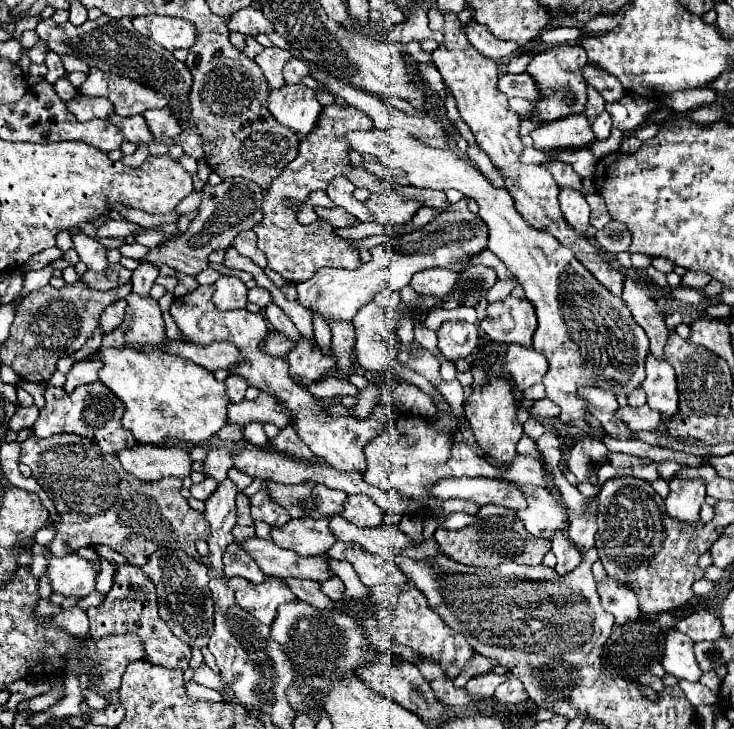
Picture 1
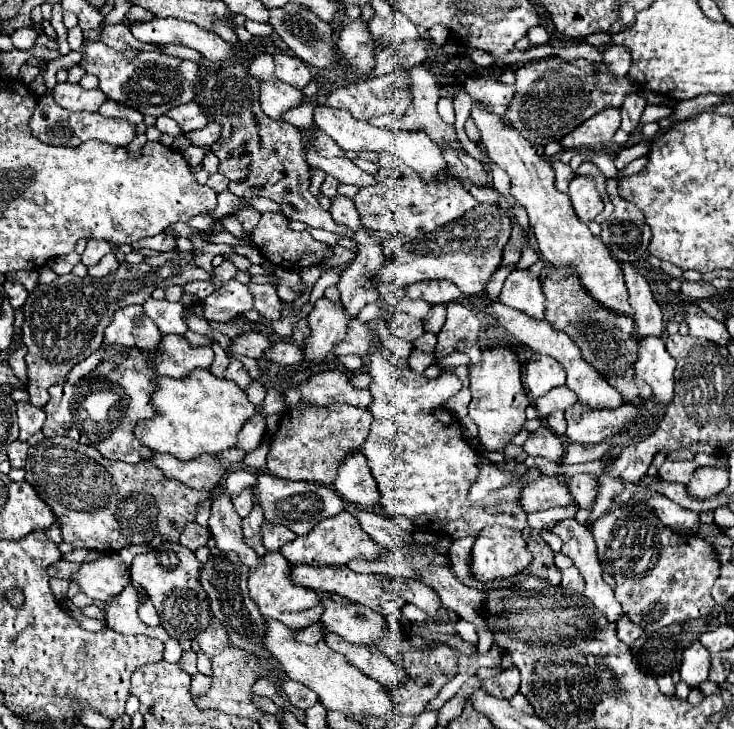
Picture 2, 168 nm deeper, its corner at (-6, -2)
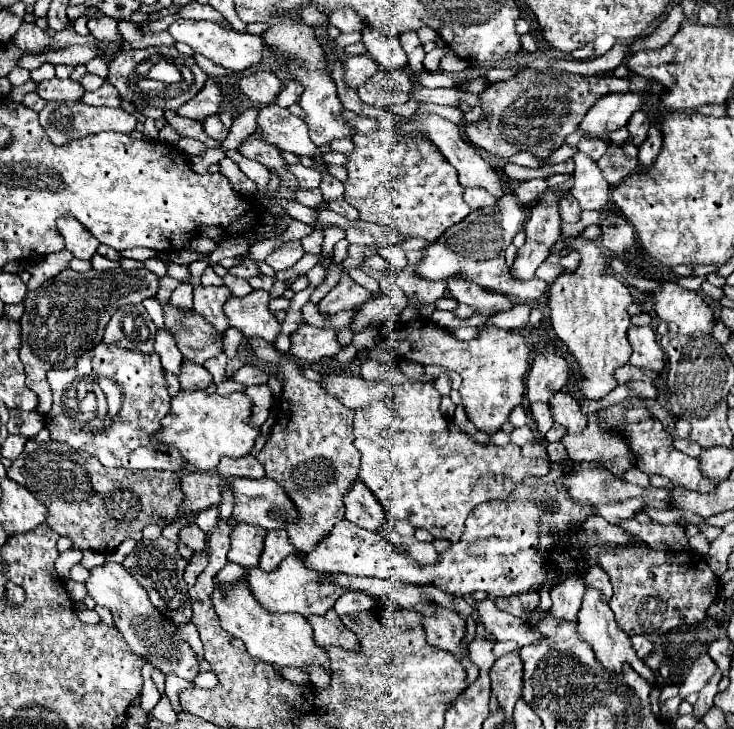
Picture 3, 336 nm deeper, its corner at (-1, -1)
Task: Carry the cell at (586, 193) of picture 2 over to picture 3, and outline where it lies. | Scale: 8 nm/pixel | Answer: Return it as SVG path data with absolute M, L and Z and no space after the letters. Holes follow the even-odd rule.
M576 152L572 160L576 164L570 190L572 196L582 210L602 210L610 200L610 184L604 180L602 170L582 152Z

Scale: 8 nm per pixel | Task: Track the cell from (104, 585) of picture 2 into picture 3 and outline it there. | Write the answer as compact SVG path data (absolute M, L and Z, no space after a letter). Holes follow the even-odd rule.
M104 562L102 566L90 568L90 576L84 586L96 604L108 608L112 616L116 616L116 628L126 638L130 650L134 650L138 656L144 656L156 668L162 668L164 674L176 674L188 682L194 680L198 674L198 660L194 652L182 638L176 640L176 626L170 626L170 622L158 614L158 610L150 604L142 584L128 570L124 570L120 562Z

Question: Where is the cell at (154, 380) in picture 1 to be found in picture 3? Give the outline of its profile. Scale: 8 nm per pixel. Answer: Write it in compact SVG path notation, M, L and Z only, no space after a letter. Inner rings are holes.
M180 390L172 396L170 412L164 416L164 424L158 434L150 438L150 446L174 448L180 456L192 464L200 472L216 470L220 456L240 458L250 452L254 440L258 438L258 430L248 426L252 402L244 392L232 392L228 396L208 394L206 390Z

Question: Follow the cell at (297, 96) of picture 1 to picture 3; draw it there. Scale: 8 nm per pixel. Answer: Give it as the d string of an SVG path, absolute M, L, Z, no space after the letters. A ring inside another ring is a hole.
M258 70L248 76L242 76L238 86L240 86L240 92L258 106L274 104L282 90L282 82L278 80L278 76L268 70Z

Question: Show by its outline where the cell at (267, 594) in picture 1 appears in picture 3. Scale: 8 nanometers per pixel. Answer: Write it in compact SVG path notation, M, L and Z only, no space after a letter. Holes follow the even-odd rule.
M290 554L288 558L284 558L280 562L280 566L272 572L262 570L260 566L250 568L246 582L250 586L250 592L254 594L254 598L258 600L258 604L266 610L266 612L296 612L302 616L314 616L314 614L324 614L326 610L330 610L334 606L334 602L346 592L340 586L334 586L328 578L324 578L324 574L312 572L308 568L304 568L304 564L300 562L298 554Z

